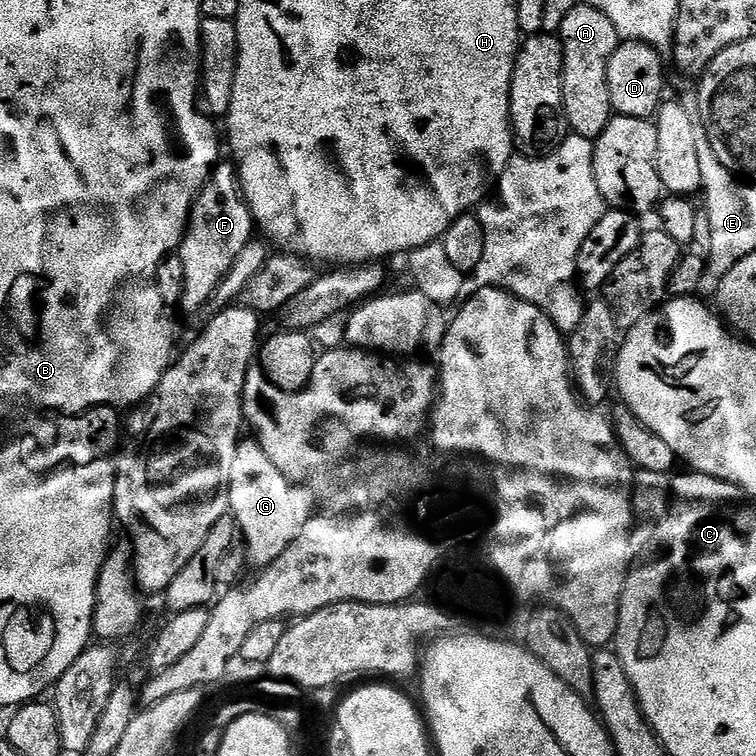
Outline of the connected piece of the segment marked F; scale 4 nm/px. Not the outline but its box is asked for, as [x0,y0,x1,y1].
[178,163,254,312]

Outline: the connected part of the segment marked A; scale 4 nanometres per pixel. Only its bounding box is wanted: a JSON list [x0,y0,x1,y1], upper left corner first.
[558,2,621,141]

